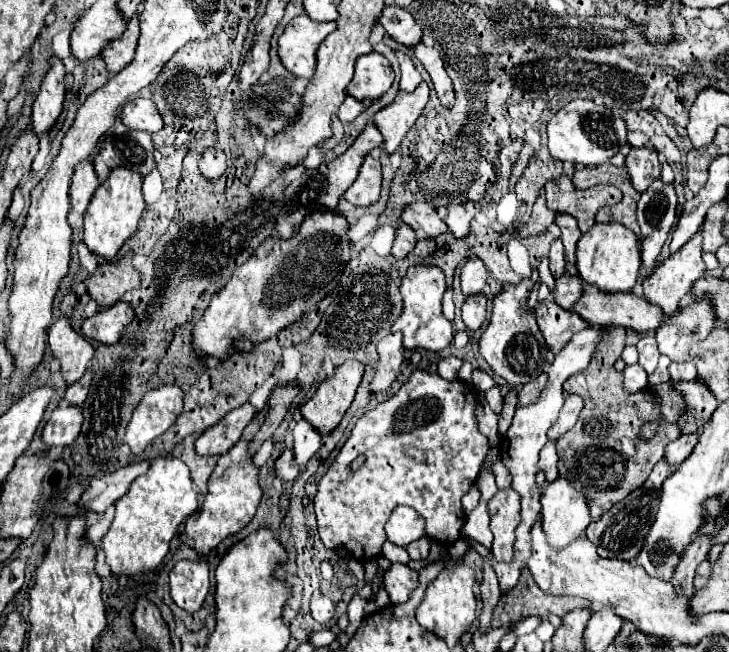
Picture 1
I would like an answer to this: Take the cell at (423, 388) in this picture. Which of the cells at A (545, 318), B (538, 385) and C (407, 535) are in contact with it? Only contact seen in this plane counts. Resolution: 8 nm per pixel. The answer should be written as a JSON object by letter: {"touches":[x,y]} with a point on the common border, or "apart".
{"A":"apart","B":"apart","C":{"touches":[413,509]}}

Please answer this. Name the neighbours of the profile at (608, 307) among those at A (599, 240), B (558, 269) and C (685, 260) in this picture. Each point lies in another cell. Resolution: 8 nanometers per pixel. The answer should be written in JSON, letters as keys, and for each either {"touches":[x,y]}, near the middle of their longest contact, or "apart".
{"A":{"touches":[608,291]},"B":"apart","C":{"touches":[655,304]}}

